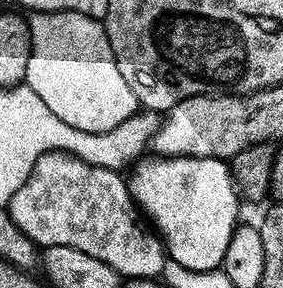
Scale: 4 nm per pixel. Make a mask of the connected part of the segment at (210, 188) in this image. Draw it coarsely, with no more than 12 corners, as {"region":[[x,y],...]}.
{"region":[[144,156],[127,186],[170,261],[222,267],[241,207],[224,159]]}

